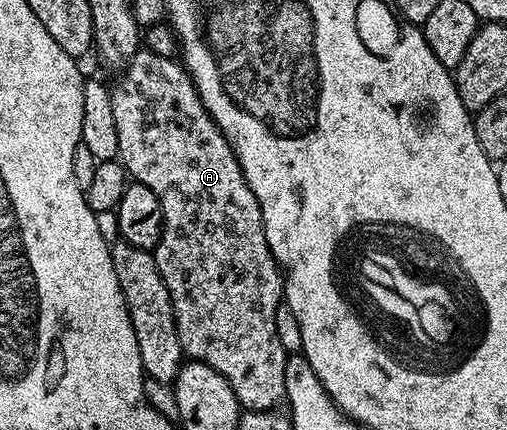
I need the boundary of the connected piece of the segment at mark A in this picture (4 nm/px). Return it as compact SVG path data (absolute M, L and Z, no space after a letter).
M141 50L129 63L127 63L127 67L122 69L120 76L123 77L121 77L116 84L113 84L113 87L111 88L111 97L113 98L113 118L117 122L117 142L119 143L118 159L121 161L123 167L126 168L128 177L130 177L134 183L149 186L149 190L153 190L153 194L157 194L157 198L161 202L161 210L163 211L163 233L159 239L159 245L153 249L153 255L156 260L157 270L160 271L160 276L164 280L165 286L168 288L169 298L172 302L173 314L175 315L176 332L180 338L180 346L182 348L183 355L184 357L193 360L200 360L209 366L213 366L213 370L217 370L217 374L221 374L225 378L225 382L229 382L229 386L233 386L233 394L237 394L240 409L249 412L269 412L278 409L280 405L284 403L287 395L287 391L285 390L285 366L287 365L287 358L289 355L289 353L281 346L281 342L277 342L277 322L275 321L277 318L277 310L283 300L283 278L281 275L281 269L279 265L276 264L273 254L269 250L269 242L265 242L265 230L263 229L263 219L261 218L261 206L257 202L257 198L253 194L253 190L249 190L249 186L245 182L245 174L237 162L235 151L231 149L231 143L227 141L223 131L217 127L213 122L213 118L205 110L205 106L199 97L199 91L195 89L195 84L191 80L191 75L187 73L187 69L183 67L182 63L180 63L178 59L170 56L159 56L155 52L148 50Z

